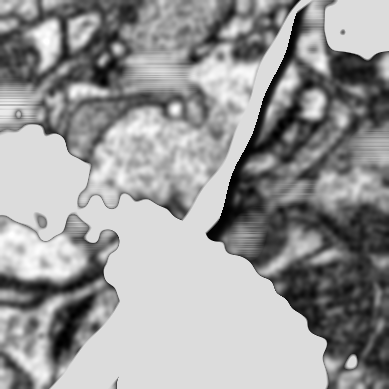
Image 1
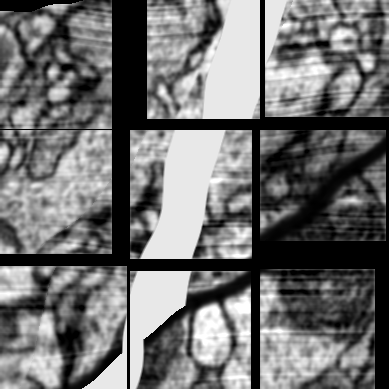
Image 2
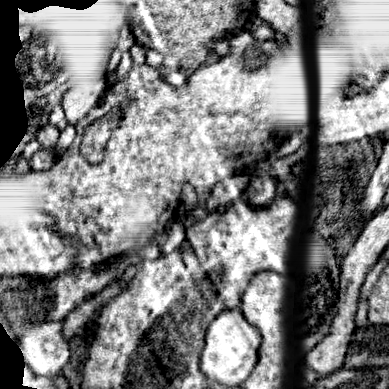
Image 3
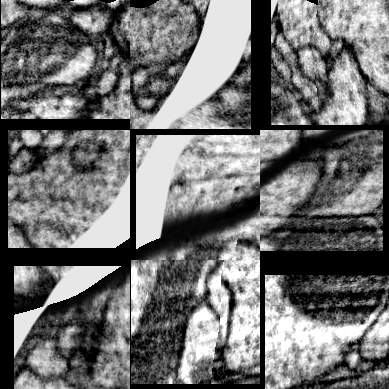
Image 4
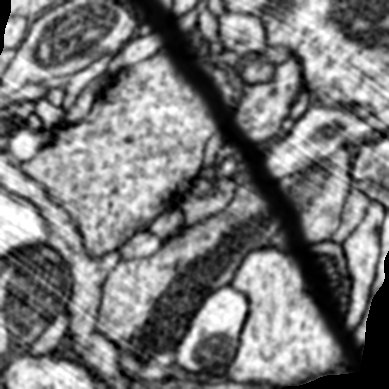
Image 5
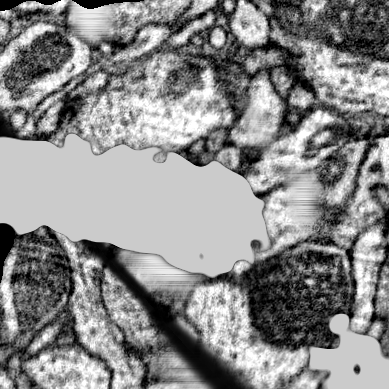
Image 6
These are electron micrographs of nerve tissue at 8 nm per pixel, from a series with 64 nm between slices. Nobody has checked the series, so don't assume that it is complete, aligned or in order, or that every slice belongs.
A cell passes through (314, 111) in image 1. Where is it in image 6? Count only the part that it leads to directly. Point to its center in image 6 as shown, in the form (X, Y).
(264, 117)

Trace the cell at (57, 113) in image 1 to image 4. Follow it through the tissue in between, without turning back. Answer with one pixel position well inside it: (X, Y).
(59, 112)

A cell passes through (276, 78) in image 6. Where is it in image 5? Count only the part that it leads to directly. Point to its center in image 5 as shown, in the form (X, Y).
(256, 73)

